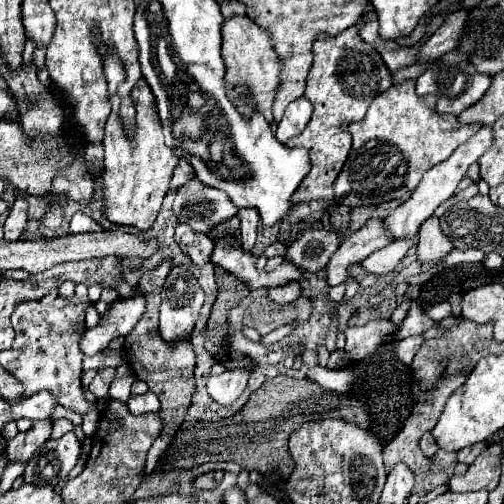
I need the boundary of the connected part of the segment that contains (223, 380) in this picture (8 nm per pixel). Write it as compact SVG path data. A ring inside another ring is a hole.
M231 369L217 377L211 377L207 383L209 397L221 405L231 405L243 393L247 379L249 379L247 369Z

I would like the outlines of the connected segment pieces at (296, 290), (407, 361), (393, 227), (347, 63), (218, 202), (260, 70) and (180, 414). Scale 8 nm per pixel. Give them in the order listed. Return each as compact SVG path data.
M291 281L291 283L285 283L283 287L271 287L269 289L269 299L275 301L275 303L281 303L281 305L287 305L287 303L293 303L301 293L301 287L297 281Z
M409 337L409 339L403 339L403 341L399 341L399 343L395 343L395 355L397 355L397 359L403 363L403 365L411 365L411 359L413 359L413 355L417 353L417 349L421 347L421 343L423 343L423 337Z
M483 125L483 127L481 127L467 143L463 143L449 159L445 159L443 163L439 163L439 165L435 165L433 169L429 169L429 171L423 175L423 179L421 179L421 183L417 185L417 189L413 191L413 195L411 195L403 205L399 205L399 207L385 219L385 223L387 223L389 231L391 231L391 235L393 235L395 239L411 237L411 235L421 227L421 223L423 223L427 217L433 215L433 211L435 211L441 203L445 203L447 199L451 199L451 195L455 195L455 191L457 191L459 181L465 177L469 165L473 165L475 161L479 161L479 157L487 151L487 147L491 147L491 139L493 139L493 125Z
M357 25L349 27L347 31L335 37L319 37L313 43L315 61L307 75L305 97L313 103L313 117L303 129L301 135L289 139L287 147L305 147L311 159L311 171L297 187L291 201L309 203L309 201L333 201L331 183L339 175L349 149L351 149L351 135L343 129L345 121L361 121L367 113L371 101L391 87L391 73L385 67L381 55L359 37Z
M199 177L189 179L175 193L173 211L181 223L187 223L193 231L211 235L217 225L237 215L235 203L215 187L205 187Z
M233 15L223 21L223 61L227 65L225 81L227 85L233 85L233 83L247 85L257 103L257 111L269 123L273 121L271 103L275 99L275 89L279 85L279 71L281 71L281 65L275 57L277 55L271 49L271 41L267 33L259 29L259 25L251 21L247 15Z
M163 261L159 267L143 273L139 287L147 297L147 309L143 313L143 317L139 319L139 323L135 325L135 329L125 337L125 345L123 345L123 355L129 361L131 369L135 371L137 379L143 379L149 385L149 391L153 391L159 397L161 409L159 409L159 417L163 421L163 431L159 433L159 437L155 439L155 443L149 449L147 455L147 465L145 465L145 473L151 475L159 457L165 453L171 437L177 433L181 421L185 419L187 407L191 403L191 395L195 391L195 381L193 381L193 369L195 369L195 353L191 347L191 341L175 341L175 343L167 343L163 341L163 337L157 331L157 317L159 317L159 303L161 303L161 287L165 283L165 277L171 269L171 261Z

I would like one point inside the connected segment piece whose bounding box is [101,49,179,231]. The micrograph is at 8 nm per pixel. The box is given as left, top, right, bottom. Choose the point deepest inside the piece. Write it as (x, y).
(137, 173)

